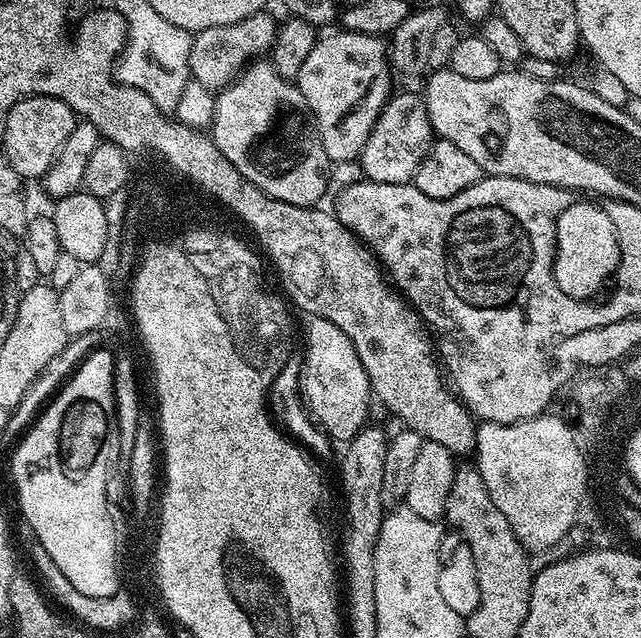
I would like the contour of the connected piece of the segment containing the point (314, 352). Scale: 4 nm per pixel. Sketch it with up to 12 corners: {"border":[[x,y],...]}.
{"border":[[307,321],[300,394],[346,446],[369,423],[368,375],[346,334]]}

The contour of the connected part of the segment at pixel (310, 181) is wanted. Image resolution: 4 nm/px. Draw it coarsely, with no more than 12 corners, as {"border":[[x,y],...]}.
{"border":[[270,62],[214,97],[222,158],[303,208],[330,188],[312,111]]}

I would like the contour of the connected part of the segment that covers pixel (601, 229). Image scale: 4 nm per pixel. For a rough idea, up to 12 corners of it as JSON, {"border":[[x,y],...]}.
{"border":[[601,205],[560,218],[550,270],[584,296],[618,280],[622,234]]}

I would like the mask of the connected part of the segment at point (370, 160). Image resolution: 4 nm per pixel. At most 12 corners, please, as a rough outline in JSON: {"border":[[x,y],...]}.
{"border":[[393,95],[358,157],[365,180],[407,184],[434,143],[423,99]]}

